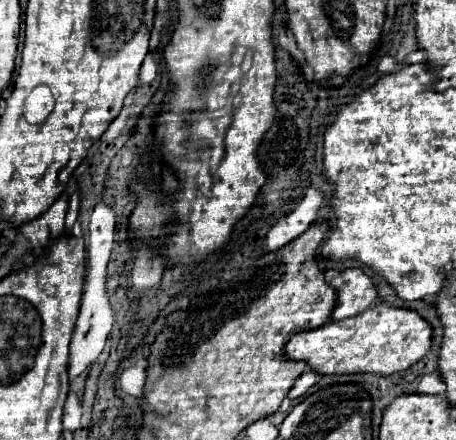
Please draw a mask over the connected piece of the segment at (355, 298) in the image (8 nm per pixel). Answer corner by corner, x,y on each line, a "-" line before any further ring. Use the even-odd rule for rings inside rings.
361,268
343,270
329,284
337,292
337,302
331,312
333,322
363,312
377,298
377,290
373,286
373,280

